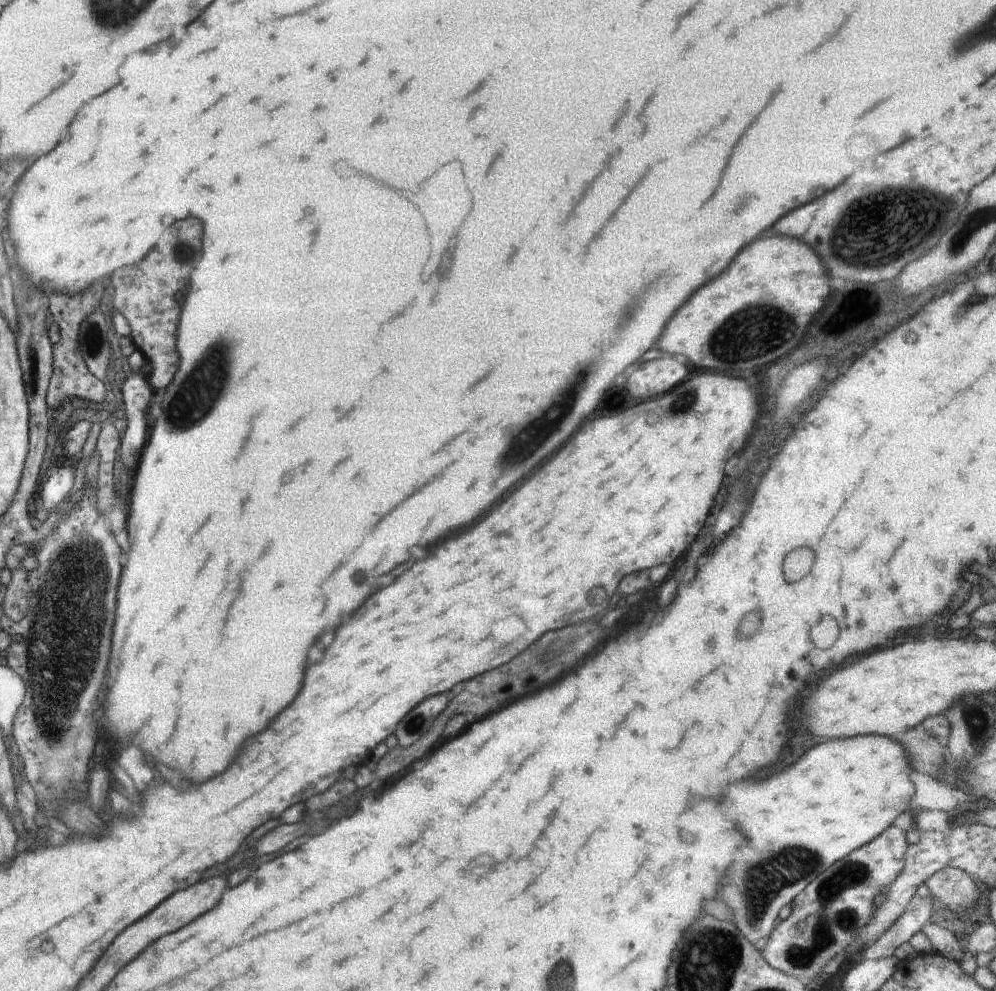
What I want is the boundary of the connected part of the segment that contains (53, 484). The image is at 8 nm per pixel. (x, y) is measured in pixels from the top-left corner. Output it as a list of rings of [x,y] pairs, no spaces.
[[[69,463],[56,470],[54,474],[50,474],[50,478],[42,484],[40,490],[40,500],[42,507],[47,511],[62,503],[75,483],[75,469]]]

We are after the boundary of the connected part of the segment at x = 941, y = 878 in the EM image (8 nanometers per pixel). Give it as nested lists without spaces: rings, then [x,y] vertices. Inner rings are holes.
[[[946,867],[935,872],[925,882],[935,902],[947,906],[947,914],[960,916],[960,912],[976,907],[980,890],[976,880],[956,867]]]

